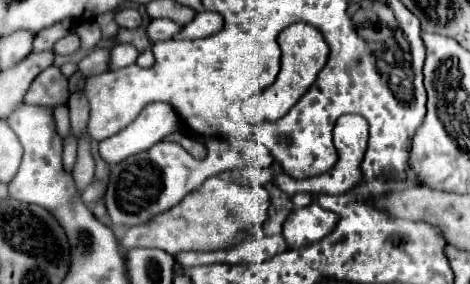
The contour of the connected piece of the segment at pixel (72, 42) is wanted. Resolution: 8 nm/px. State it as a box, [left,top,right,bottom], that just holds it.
[54,34,80,56]

